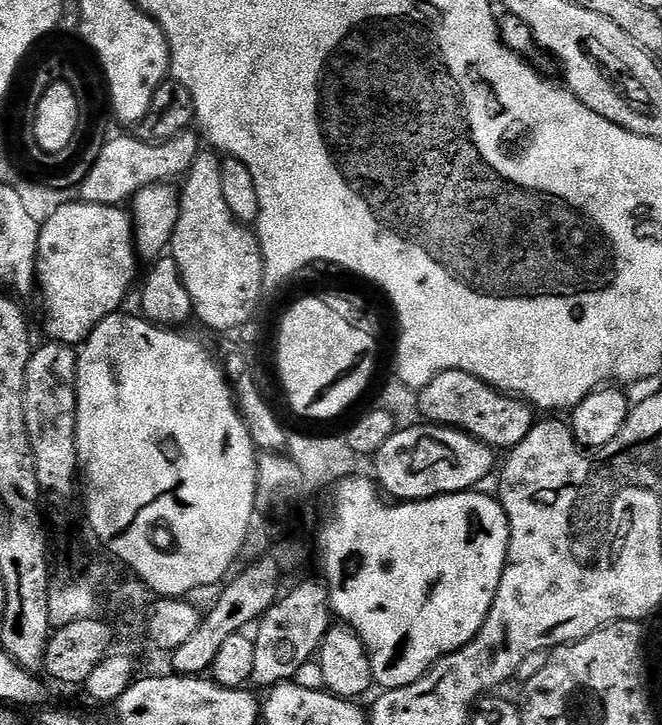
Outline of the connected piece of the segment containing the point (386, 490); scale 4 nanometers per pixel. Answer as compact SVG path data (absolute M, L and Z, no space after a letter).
M419 423L393 432L376 451L374 480L385 497L403 502L466 492L483 485L480 483L491 474L492 467L494 472L497 453L481 440L445 424Z

